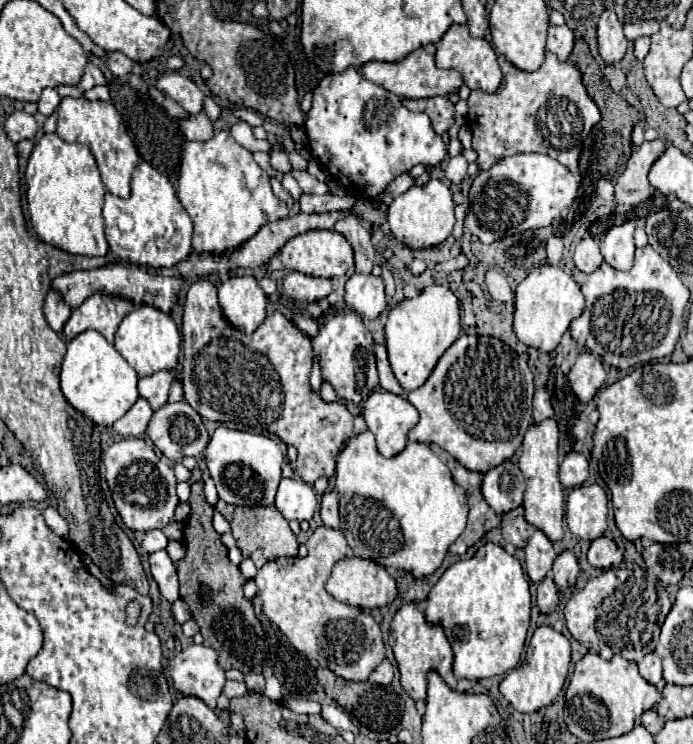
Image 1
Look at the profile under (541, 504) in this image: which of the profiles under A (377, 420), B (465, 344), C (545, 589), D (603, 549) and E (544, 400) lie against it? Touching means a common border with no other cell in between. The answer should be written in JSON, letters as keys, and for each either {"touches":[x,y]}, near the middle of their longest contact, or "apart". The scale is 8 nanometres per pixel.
{"A":"apart","B":{"touches":[523,437]},"C":"apart","D":"apart","E":{"touches":[542,421]}}

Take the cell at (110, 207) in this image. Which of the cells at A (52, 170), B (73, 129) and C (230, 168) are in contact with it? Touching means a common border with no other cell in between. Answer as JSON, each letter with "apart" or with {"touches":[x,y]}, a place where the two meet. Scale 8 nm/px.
{"A":{"touches":[104,225]},"B":{"touches":[129,185]},"C":{"touches":[188,214]}}

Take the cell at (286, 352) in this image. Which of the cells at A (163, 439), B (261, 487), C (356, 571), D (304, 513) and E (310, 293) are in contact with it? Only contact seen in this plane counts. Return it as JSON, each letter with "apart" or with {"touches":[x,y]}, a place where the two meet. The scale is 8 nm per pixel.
{"A":{"touches":[193,409]},"B":{"touches":[247,431]},"C":"apart","D":{"touches":[303,480]},"E":"apart"}

